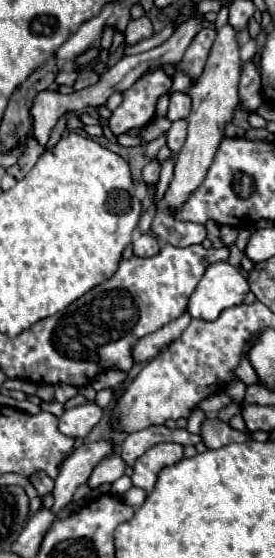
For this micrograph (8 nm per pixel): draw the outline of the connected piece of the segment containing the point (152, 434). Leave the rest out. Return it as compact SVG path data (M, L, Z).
M151 426L151 428L145 428L141 432L133 432L127 436L127 440L121 444L119 452L123 456L123 460L133 466L135 460L139 456L143 456L151 446L155 444L161 444L161 442L177 442L181 446L189 446L189 444L197 444L201 436L195 436L195 434L189 434L187 430L169 430L167 426Z

